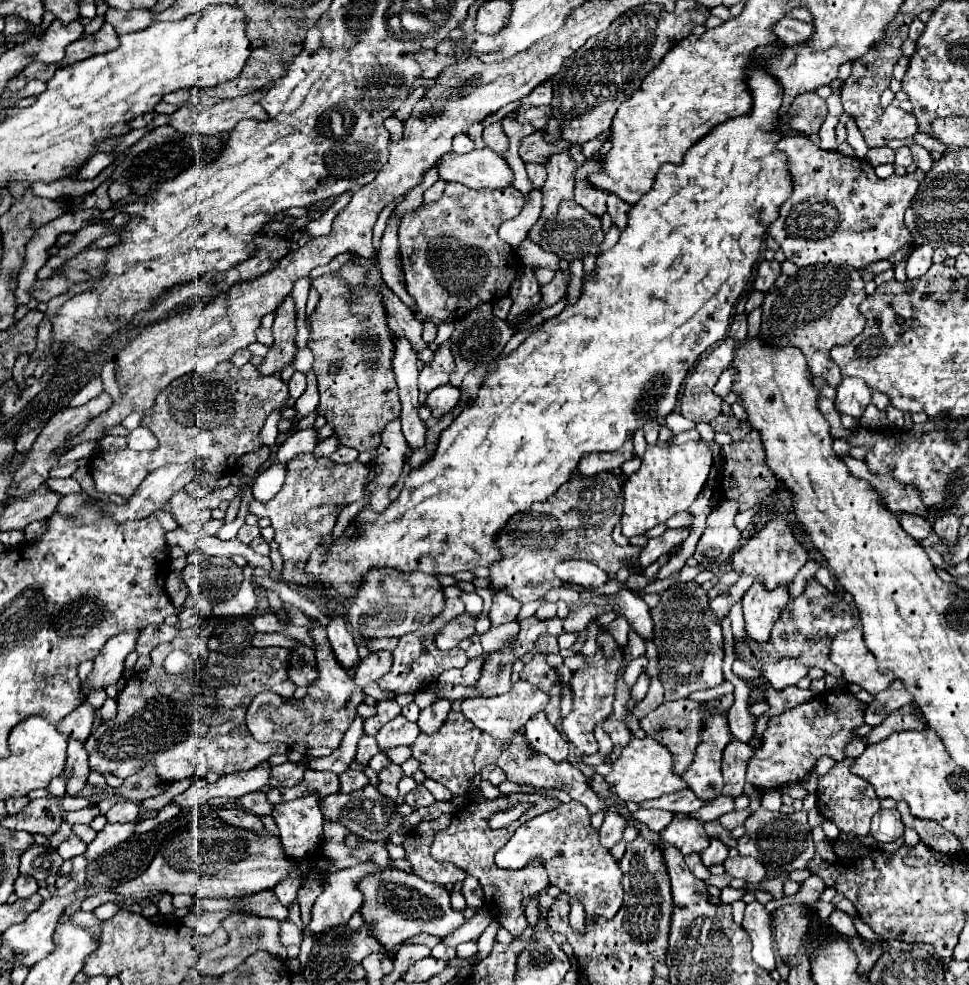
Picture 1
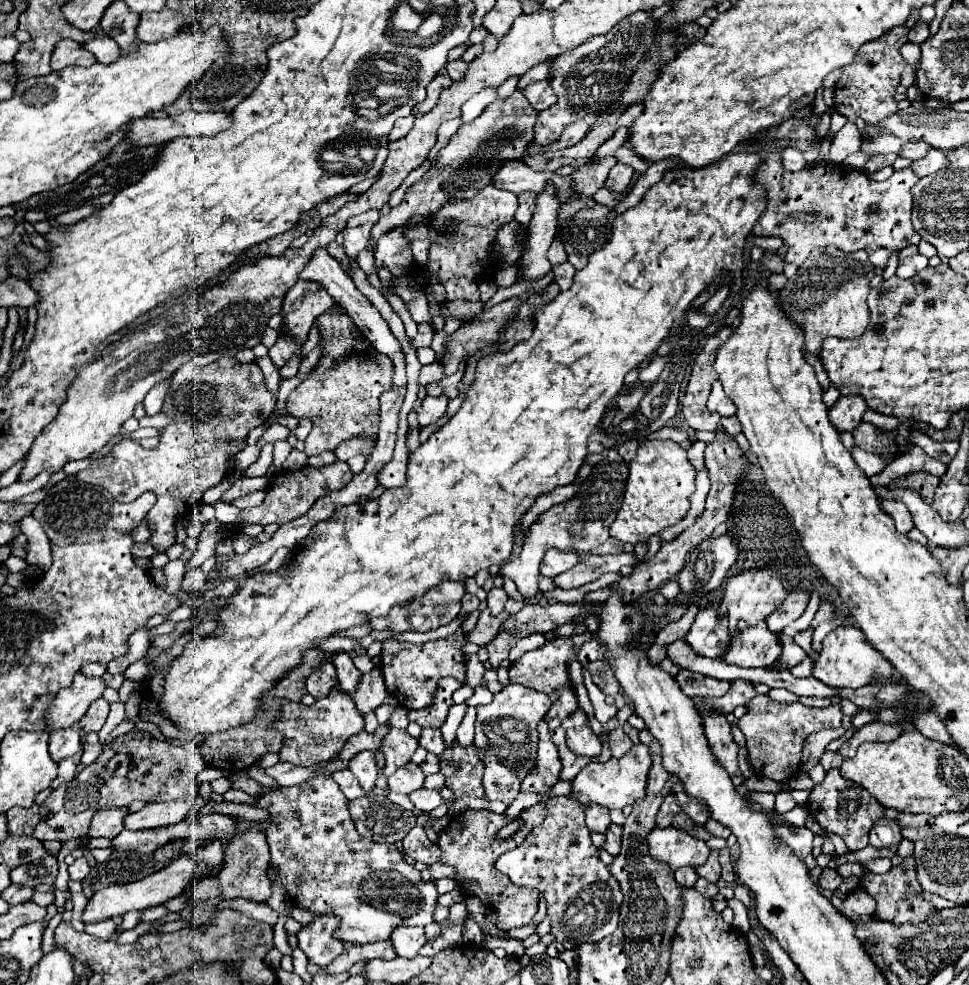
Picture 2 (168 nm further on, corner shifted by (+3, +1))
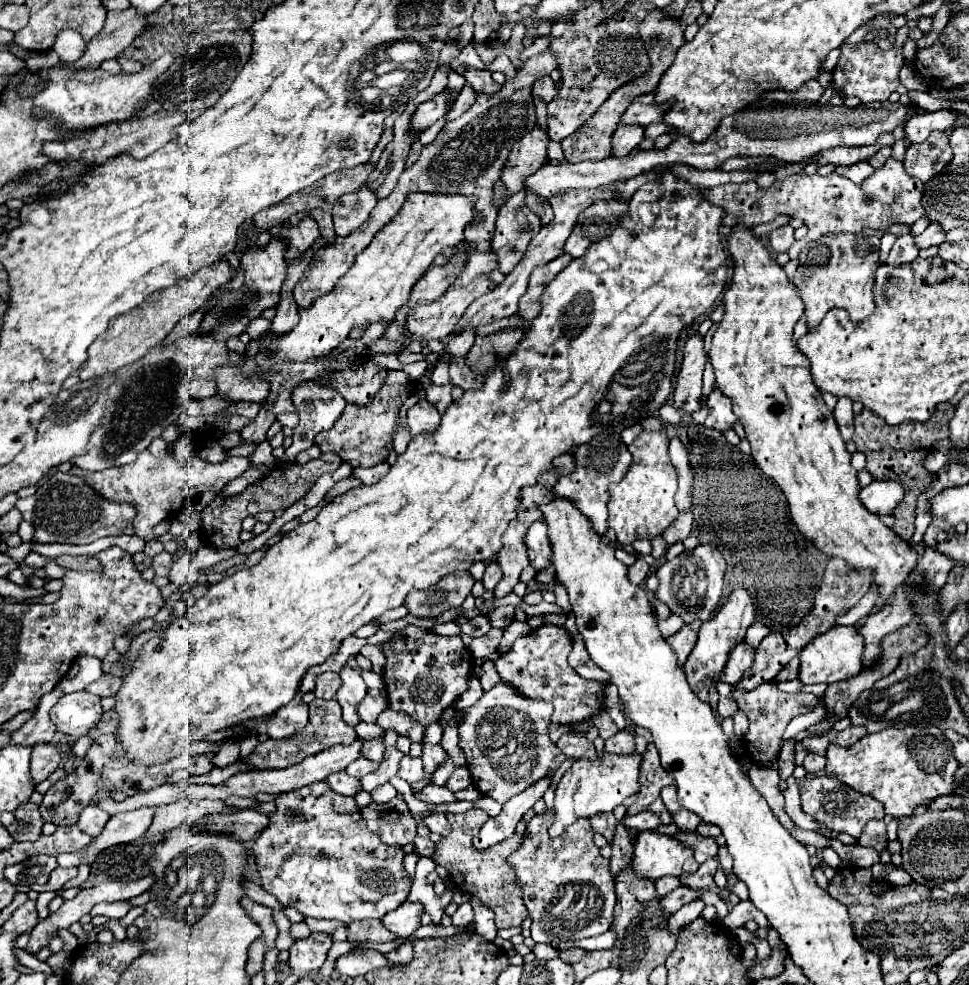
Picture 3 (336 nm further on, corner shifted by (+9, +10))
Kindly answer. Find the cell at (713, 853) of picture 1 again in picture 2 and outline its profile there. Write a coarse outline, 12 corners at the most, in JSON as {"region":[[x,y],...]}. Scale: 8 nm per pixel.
{"region":[[713,849],[703,865],[695,867],[699,877],[717,883],[721,865],[717,849]]}

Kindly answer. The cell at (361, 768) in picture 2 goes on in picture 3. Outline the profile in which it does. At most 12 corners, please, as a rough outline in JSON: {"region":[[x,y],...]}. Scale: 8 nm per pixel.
{"region":[[365,758],[349,764],[345,772],[361,780],[365,774],[377,770],[377,762]]}

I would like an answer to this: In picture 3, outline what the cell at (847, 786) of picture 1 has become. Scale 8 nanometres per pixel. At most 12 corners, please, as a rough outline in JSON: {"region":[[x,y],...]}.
{"region":[[833,778],[799,784],[803,812],[859,838],[881,802]]}

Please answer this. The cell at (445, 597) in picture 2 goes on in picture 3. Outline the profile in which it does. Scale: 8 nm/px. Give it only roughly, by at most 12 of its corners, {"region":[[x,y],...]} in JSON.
{"region":[[467,570],[443,576],[405,606],[417,618],[459,608],[475,580]]}

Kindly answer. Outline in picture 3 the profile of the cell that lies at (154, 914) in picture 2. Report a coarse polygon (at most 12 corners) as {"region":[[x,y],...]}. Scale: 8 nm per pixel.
{"region":[[127,902],[99,904],[91,916],[123,918],[131,910]]}

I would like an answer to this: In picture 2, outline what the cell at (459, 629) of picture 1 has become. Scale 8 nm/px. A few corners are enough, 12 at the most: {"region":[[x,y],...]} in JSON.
{"region":[[481,611],[477,625],[465,639],[475,645],[487,645],[505,621],[507,611],[493,617]]}

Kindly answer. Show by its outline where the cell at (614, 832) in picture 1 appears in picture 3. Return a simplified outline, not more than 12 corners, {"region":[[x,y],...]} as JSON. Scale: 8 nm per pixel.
{"region":[[619,824],[611,842],[613,878],[629,866],[635,836]]}

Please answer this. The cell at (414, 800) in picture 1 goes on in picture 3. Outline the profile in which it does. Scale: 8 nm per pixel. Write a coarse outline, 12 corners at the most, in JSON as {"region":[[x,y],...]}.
{"region":[[429,784],[417,794],[429,806],[455,802],[455,794],[443,786]]}

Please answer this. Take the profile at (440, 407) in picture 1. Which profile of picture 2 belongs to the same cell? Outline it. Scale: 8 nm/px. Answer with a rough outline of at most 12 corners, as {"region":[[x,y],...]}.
{"region":[[427,395],[417,407],[419,425],[437,423],[449,397]]}

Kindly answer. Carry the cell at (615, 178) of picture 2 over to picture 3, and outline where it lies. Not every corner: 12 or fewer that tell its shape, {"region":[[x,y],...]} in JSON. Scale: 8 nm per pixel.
{"region":[[621,122],[613,156],[627,156],[645,138],[645,126]]}

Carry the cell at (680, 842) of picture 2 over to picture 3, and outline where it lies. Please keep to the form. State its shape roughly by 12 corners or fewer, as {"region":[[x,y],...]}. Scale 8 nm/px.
{"region":[[639,832],[631,870],[659,880],[697,872],[693,852],[667,834]]}

